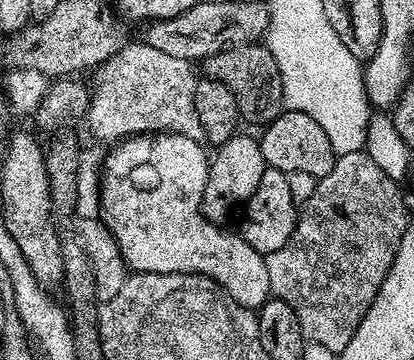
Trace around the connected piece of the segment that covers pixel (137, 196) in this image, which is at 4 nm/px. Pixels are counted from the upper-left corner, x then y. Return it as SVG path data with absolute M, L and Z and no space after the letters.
M155 132L153 134L139 134L136 136L132 136L126 139L123 139L121 142L115 143L113 145L114 148L110 153L107 154L106 160L104 156L104 163L100 168L100 219L103 224L108 226L108 230L114 235L116 238L116 242L120 246L120 254L124 258L124 262L126 263L127 269L131 273L136 272L155 272L156 274L176 274L179 272L180 274L192 274L193 272L198 272L202 276L208 276L211 280L214 281L215 284L219 284L226 291L228 295L232 298L236 298L236 302L240 302L240 306L244 306L245 308L253 308L255 310L262 307L263 304L266 303L267 300L271 299L272 293L270 290L270 283L268 282L268 266L266 265L266 258L263 253L257 252L256 250L252 250L252 246L248 246L248 242L244 242L244 238L237 231L229 232L226 229L226 226L219 226L210 221L210 219L202 213L202 195L204 194L204 182L208 178L208 170L210 169L210 160L208 159L208 152L206 156L206 152L202 149L203 145L199 143L199 141L193 140L192 138L188 138L187 136L182 136L178 132Z

